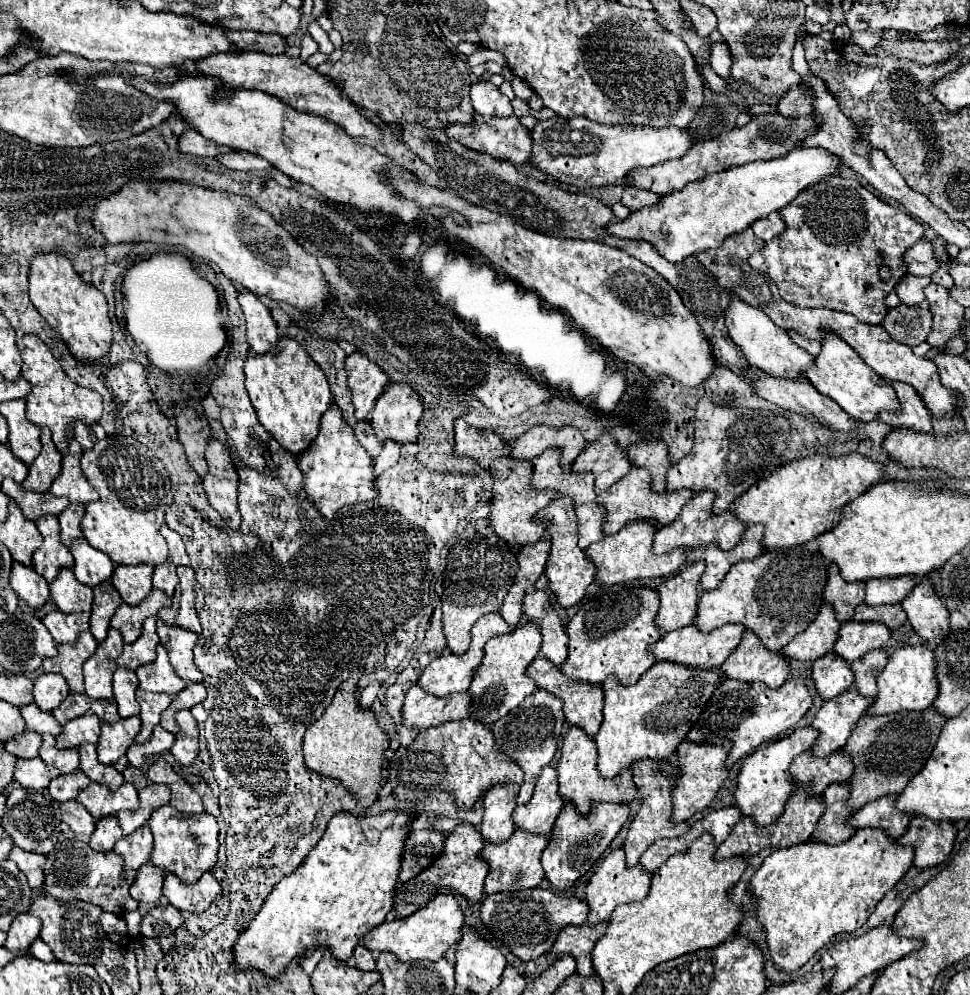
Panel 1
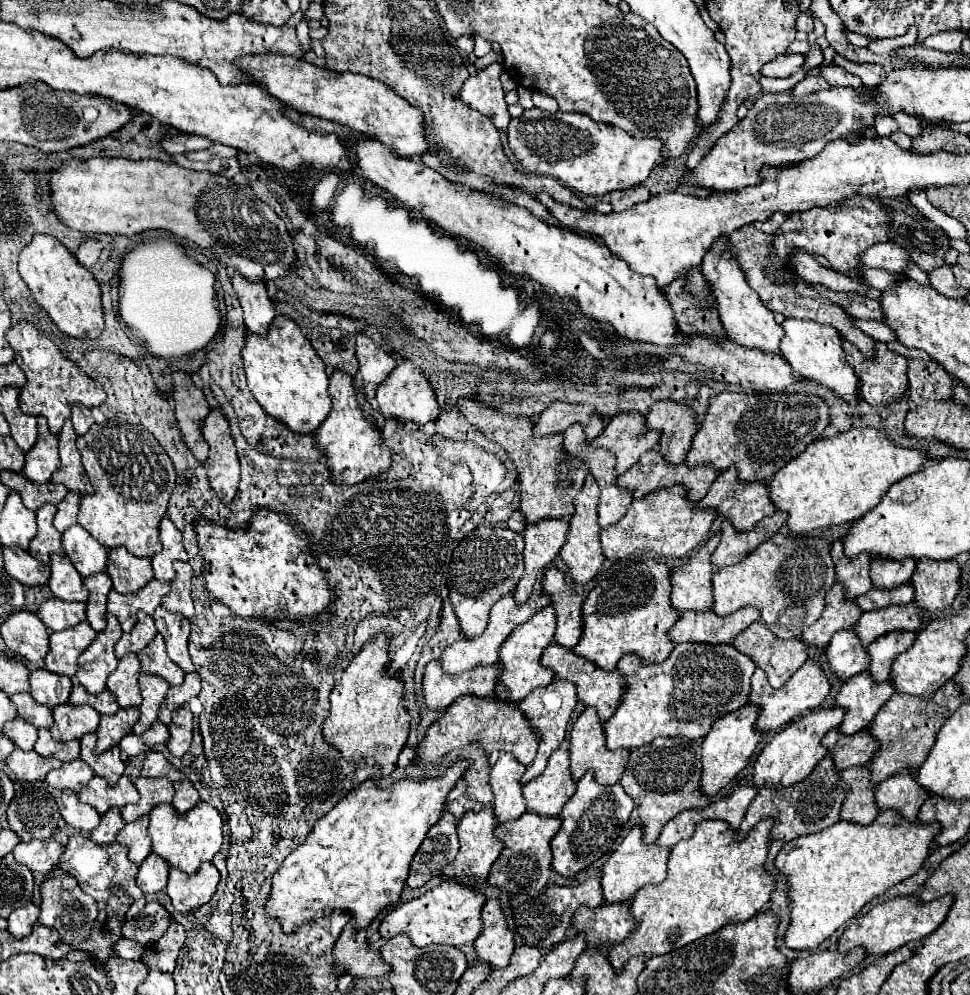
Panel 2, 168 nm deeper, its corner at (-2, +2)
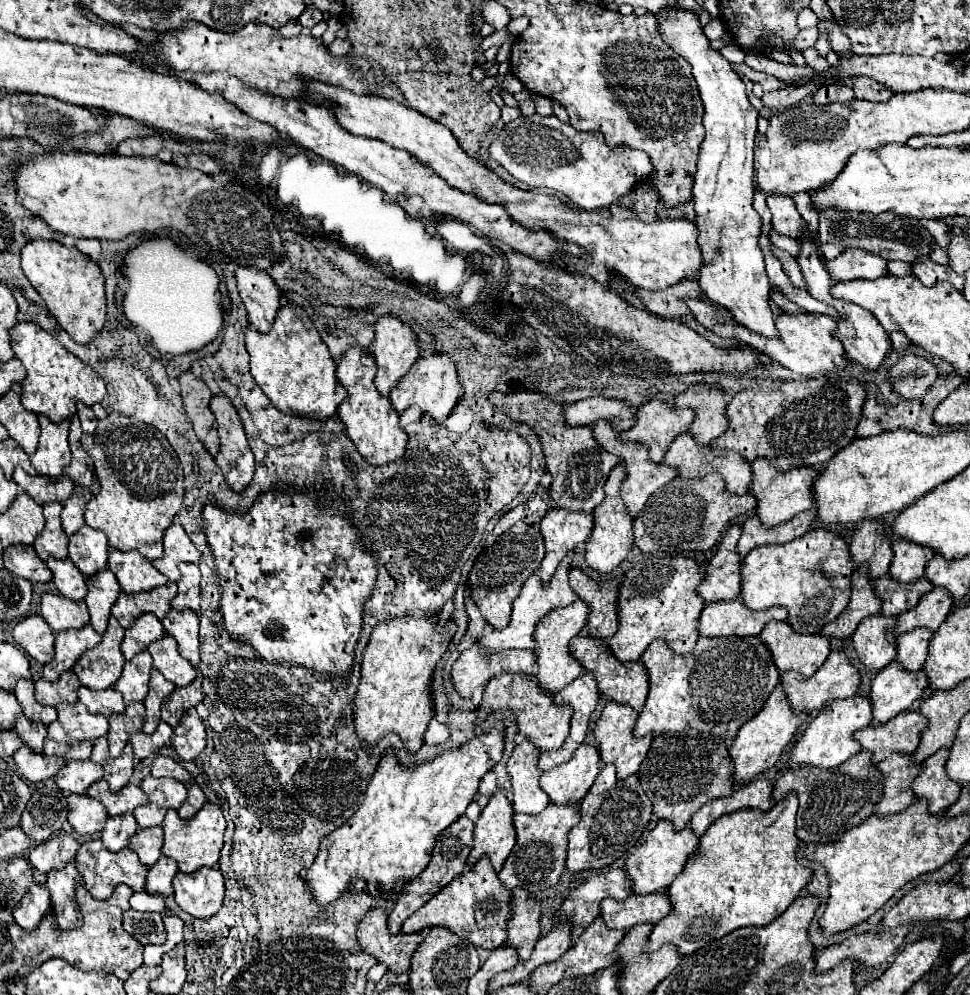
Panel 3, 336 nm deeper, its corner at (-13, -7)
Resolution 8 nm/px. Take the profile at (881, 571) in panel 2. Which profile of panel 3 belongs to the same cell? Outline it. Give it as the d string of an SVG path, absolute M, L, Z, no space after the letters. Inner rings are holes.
M898 538L892 542L894 560L890 564L890 574L900 582L914 582L924 576L924 568L928 560L934 556L934 550L928 546L920 546L906 538Z

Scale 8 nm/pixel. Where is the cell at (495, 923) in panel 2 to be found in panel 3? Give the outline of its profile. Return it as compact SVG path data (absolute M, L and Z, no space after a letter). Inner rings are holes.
M516 888L512 908L514 908L514 918L508 924L506 944L514 946L518 950L520 960L526 960L532 954L536 940L540 938L542 906L526 890Z

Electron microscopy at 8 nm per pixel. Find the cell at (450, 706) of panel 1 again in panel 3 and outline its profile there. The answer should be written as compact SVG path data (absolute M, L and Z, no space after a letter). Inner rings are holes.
M474 642L468 650L464 650L458 660L452 666L452 680L460 696L470 698L472 692L478 686L486 686L488 680L500 672L524 672L524 674L534 674L538 670L534 650L502 650L502 652L486 652L478 642Z

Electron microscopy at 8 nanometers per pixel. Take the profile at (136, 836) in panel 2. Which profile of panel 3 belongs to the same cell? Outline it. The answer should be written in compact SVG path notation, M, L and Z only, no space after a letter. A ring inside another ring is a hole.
M154 826L154 828L138 830L130 838L130 848L138 854L142 864L152 866L162 856L162 852L160 852L160 848L162 848L162 828Z

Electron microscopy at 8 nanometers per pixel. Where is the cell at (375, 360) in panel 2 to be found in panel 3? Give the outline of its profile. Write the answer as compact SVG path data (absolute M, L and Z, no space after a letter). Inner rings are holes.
M384 314L374 324L374 332L376 340L372 344L372 354L378 364L374 384L380 394L388 394L418 360L418 336L394 314Z

